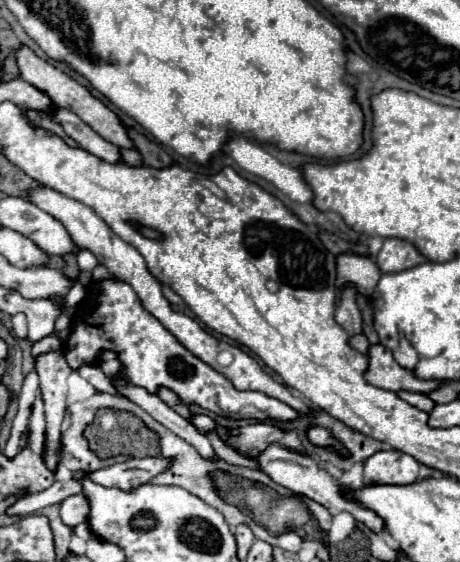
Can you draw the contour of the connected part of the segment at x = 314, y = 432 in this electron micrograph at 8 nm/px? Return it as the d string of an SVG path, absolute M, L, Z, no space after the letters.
M320 426L310 428L310 430L308 430L308 438L310 438L310 442L316 444L316 446L328 446L328 444L330 444L330 446L334 446L340 454L344 454L344 456L348 454L348 452L342 448L342 444L330 436L330 432L328 432L326 428L320 428Z

